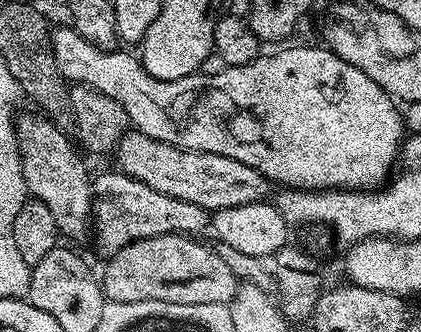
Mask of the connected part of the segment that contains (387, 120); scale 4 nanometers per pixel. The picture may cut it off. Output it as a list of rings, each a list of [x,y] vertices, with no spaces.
[[[65,26],[50,36],[56,69],[60,69],[71,84],[90,86],[116,101],[135,131],[189,151],[220,153],[220,157],[244,161],[244,165],[252,165],[252,169],[269,179],[271,184],[286,189],[370,193],[391,178],[390,170],[394,167],[394,159],[396,163],[399,158],[404,138],[402,111],[394,108],[397,107],[395,100],[380,89],[368,73],[356,69],[356,65],[344,61],[325,46],[283,46],[278,49],[283,51],[275,55],[262,53],[248,65],[226,66],[220,73],[195,73],[176,81],[160,81],[144,69],[141,58],[130,52],[133,50],[105,51],[80,37],[73,26]]]

